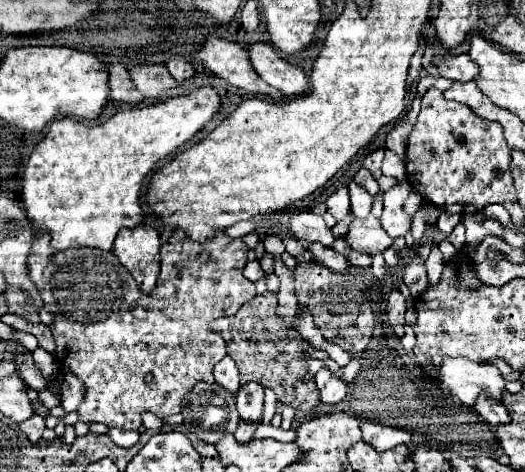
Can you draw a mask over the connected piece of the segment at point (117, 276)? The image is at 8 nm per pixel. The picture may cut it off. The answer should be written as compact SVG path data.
M175 229L161 247L161 273L157 285L145 295L113 251L85 249L81 253L61 253L51 248L48 232L37 233L27 257L29 277L43 299L43 307L53 315L51 331L57 343L53 351L55 361L61 365L63 373L77 377L85 387L83 403L77 409L79 421L97 421L121 431L133 431L141 427L143 413L153 413L157 417L179 413L181 399L189 387L197 381L213 383L213 365L225 357L227 345L209 323L237 313L245 301L255 297L255 285L243 277L245 263L247 245L241 239L231 239L221 233L209 239L209 243L193 243L185 231Z

